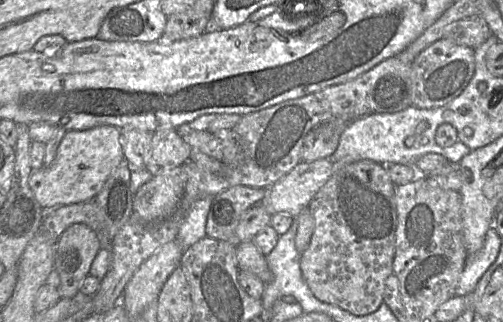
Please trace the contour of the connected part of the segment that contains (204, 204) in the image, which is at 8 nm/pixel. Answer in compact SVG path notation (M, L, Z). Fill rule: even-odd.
M213 197L198 199L187 211L176 238L183 250L207 237L206 221Z

